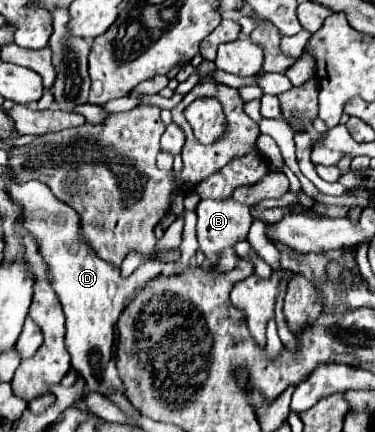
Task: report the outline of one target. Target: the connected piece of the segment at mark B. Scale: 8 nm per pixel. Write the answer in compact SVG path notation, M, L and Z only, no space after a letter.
M204 199L198 203L196 213L198 243L212 265L218 263L222 249L234 247L238 241L246 239L253 220L249 207L234 199Z

